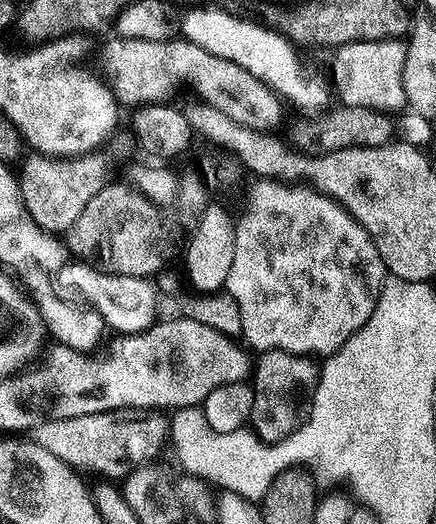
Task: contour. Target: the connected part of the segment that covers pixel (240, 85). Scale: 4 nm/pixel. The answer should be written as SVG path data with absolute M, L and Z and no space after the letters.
M112 37L100 55L100 67L116 102L129 103L132 109L149 103L168 103L182 89L190 89L201 102L238 121L238 125L246 125L246 129L275 132L282 119L283 102L261 79L183 37L166 41Z

